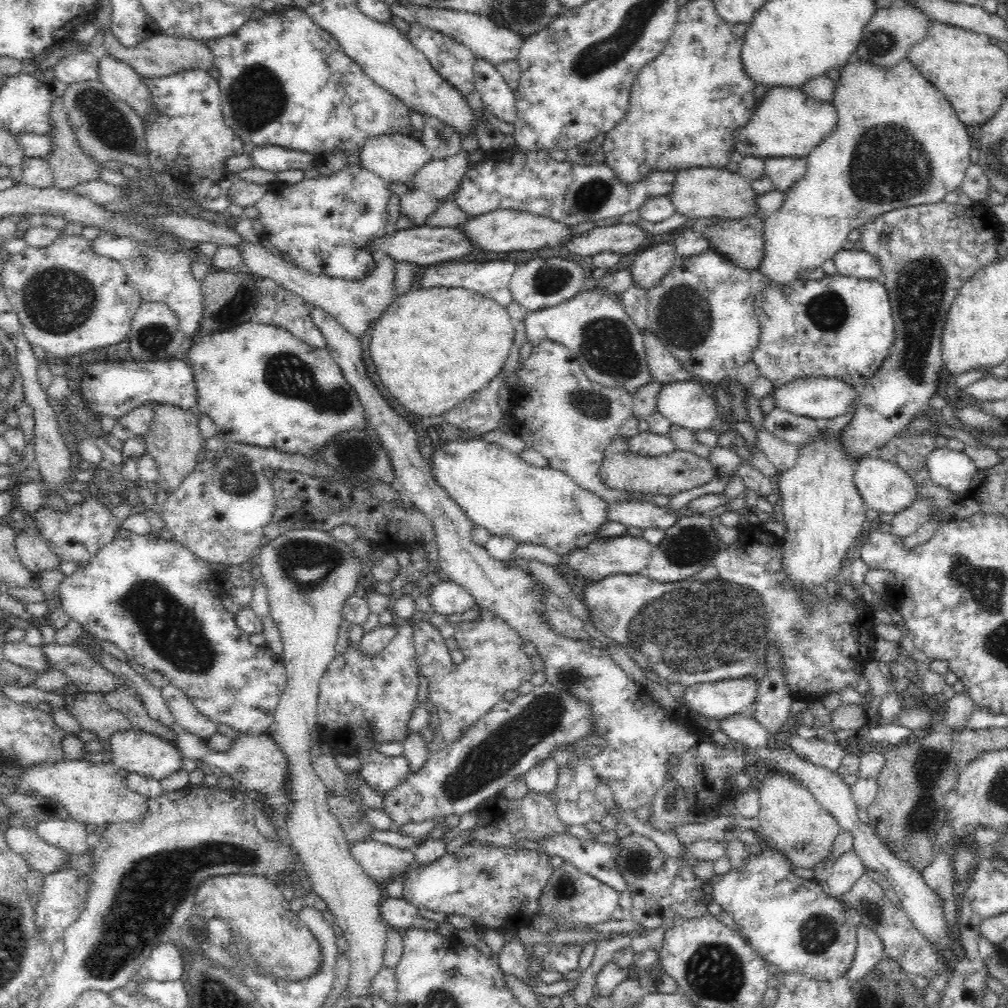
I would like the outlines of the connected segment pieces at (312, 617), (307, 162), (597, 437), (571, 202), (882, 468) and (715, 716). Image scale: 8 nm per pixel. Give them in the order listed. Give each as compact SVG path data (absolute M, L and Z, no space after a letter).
M296 529L264 542L256 552L252 562L258 577L267 586L269 613L278 627L284 648L283 664L287 684L275 710L273 736L270 737L278 748L288 755L292 769L292 780L288 782L291 792L291 808L286 812L286 830L290 838L290 848L296 860L302 864L303 872L310 888L327 904L330 919L340 934L341 943L347 947L346 955L350 959L350 974L347 984L348 997L369 998L372 993L372 980L384 964L383 954L387 942L387 922L380 912L380 890L382 885L368 876L364 869L352 857L342 827L328 809L328 789L317 775L311 761L310 747L312 732L317 728L317 704L319 683L339 651L336 640L343 636L340 632L342 608L348 596L359 593L358 580L362 574L362 562L354 555L350 543L340 541L328 531L316 529Z
M270 144L262 148L250 148L254 167L262 168L272 173L287 170L308 171L314 167L315 156L312 153L295 151Z
M542 339L533 346L531 353L515 371L515 383L511 388L508 410L511 430L525 442L525 446L540 452L550 468L565 472L580 487L594 491L598 497L612 501L643 500L659 507L668 506L669 496L654 493L634 493L612 489L602 484L600 468L605 458L606 447L613 436L619 434L622 423L633 415L633 395L620 387L606 388L591 380L583 373L577 357L568 347L550 339Z
M548 151L516 152L511 158L500 158L498 161L491 160L469 164L465 178L460 188L454 192L456 195L455 204L460 206L466 215L476 217L499 209L518 210L528 212L534 216L552 218L567 226L599 221L607 218L622 217L623 215L639 210L646 200L652 197L662 197L673 190L676 183L676 175L666 171L651 171L642 181L634 185L620 183L614 172L604 162L600 166L585 166L572 163L567 159L558 162L552 159Z
M877 456L860 458L858 466L854 470L854 486L858 489L860 495L862 495L864 504L878 513L898 514L898 512L908 508L918 497L916 485L914 485L910 475L902 467L881 460Z
M727 679L714 683L698 682L682 690L685 707L698 717L720 721L749 710L756 698L759 680Z

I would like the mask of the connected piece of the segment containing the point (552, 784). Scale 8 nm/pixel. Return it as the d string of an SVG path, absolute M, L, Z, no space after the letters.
M555 756L536 762L526 774L522 776L528 789L534 793L547 795L557 792L558 759Z

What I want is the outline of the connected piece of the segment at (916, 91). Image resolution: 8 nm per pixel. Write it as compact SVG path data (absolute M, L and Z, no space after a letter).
M904 57L900 59L893 67L884 68L866 61L866 59L857 59L856 62L847 65L840 73L840 77L835 82L834 96L832 104L835 106L837 114L837 123L834 130L822 139L818 146L815 146L810 154L807 154L807 172L806 175L793 187L786 191L786 199L784 205L764 220L765 233L765 258L760 262L758 269L764 275L770 277L770 282L778 285L785 285L795 281L796 279L803 279L800 272L803 270L815 269L822 266L825 260L833 259L833 257L843 250L843 245L847 241L848 234L854 228L860 228L874 220L874 218L896 210L904 208L904 206L918 206L922 204L934 204L942 202L949 192L955 192L964 182L964 175L970 166L969 152L971 148L971 138L968 136L969 132L966 130L966 125L959 119L950 101L932 84L926 80L924 75L914 67L910 59Z

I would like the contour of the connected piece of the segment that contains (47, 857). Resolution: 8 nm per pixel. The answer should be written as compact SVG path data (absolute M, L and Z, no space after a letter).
M8 826L6 841L12 851L22 855L31 868L42 874L52 874L68 862L66 851L42 840L32 827Z

